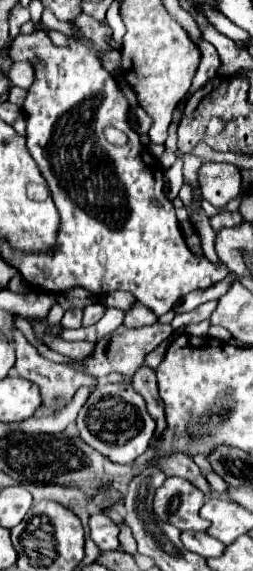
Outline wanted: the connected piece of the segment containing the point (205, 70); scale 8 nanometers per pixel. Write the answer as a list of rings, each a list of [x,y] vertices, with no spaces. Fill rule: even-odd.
[[[200,41],[198,47],[202,51],[202,61],[200,61],[198,73],[196,73],[194,81],[192,81],[190,93],[198,91],[210,77],[214,77],[214,69],[220,67],[220,59],[218,59],[218,55],[214,55],[214,45],[210,45],[208,41]]]

